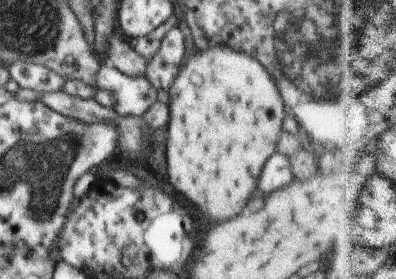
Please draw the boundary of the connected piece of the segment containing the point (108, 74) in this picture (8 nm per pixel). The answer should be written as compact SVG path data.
M101 63L96 74L97 90L110 90L117 97L114 109L121 116L141 116L157 102L157 89L147 77L133 78Z

